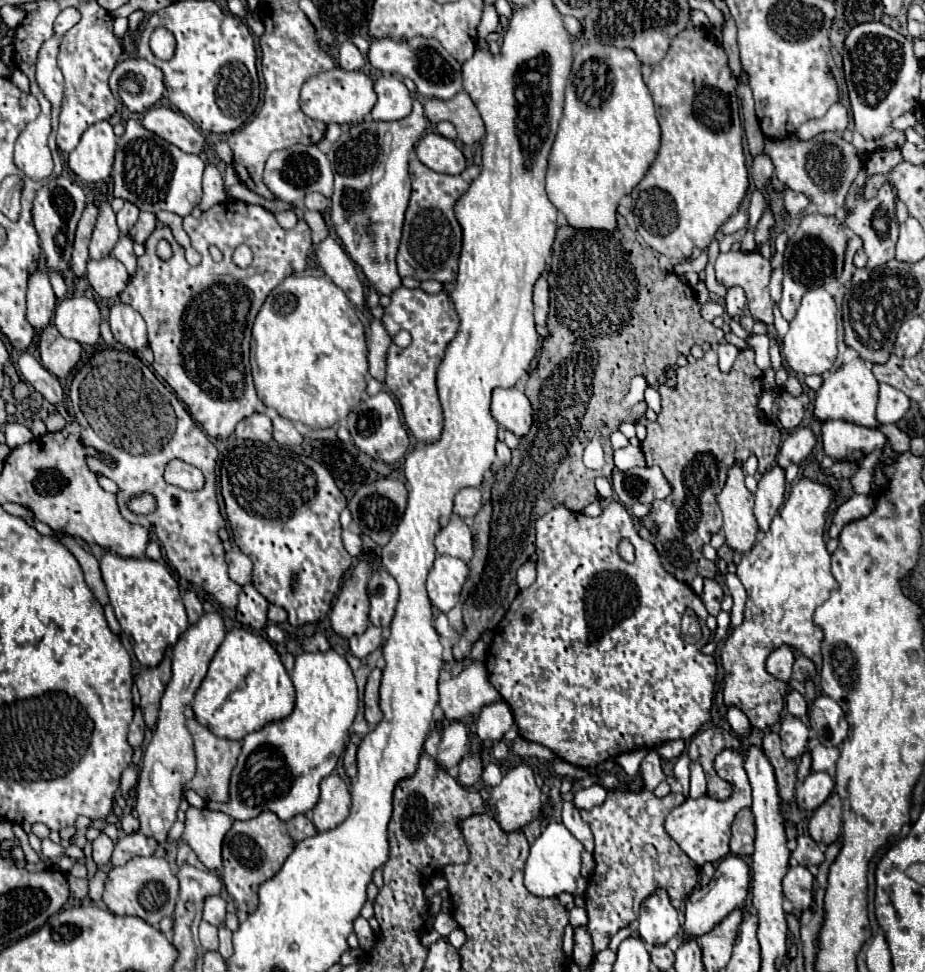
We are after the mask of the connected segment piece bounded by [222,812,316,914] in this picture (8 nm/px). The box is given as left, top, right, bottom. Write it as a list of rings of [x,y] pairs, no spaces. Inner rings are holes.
[[[262,812],[260,816],[246,820],[246,822],[234,822],[228,834],[224,836],[222,846],[222,880],[226,886],[226,892],[234,898],[238,904],[238,910],[244,910],[248,914],[254,912],[258,906],[258,886],[272,878],[288,858],[288,854],[294,850],[294,846],[308,836],[314,836],[316,828],[306,816],[294,816],[288,822],[282,822],[274,812]]]

